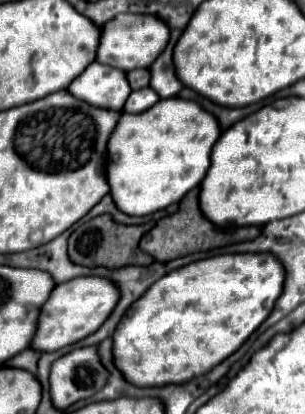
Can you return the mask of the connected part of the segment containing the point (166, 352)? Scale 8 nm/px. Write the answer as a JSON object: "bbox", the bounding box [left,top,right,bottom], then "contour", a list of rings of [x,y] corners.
{"bbox":[113,252,285,386],"contour":[[[271,252],[263,254],[219,254],[191,262],[157,280],[119,322],[113,342],[115,366],[127,382],[135,386],[183,384],[195,376],[207,374],[213,366],[231,356],[271,314],[277,298],[283,292],[285,268]]]}

